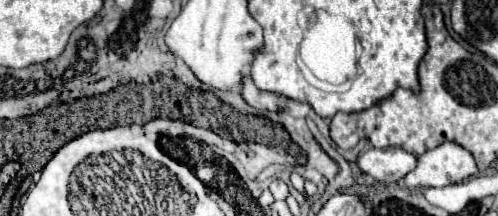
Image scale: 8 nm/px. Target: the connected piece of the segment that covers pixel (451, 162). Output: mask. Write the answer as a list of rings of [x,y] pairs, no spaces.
[[[451,141],[425,151],[417,159],[417,167],[405,177],[409,189],[443,187],[479,175],[471,153]]]

